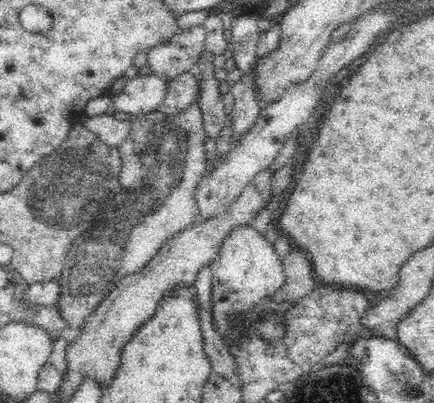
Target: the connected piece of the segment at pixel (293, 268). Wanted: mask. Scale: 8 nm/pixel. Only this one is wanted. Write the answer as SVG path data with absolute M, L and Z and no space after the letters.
M292 246L291 253L282 260L285 281L271 299L277 302L294 302L309 295L318 283L311 274L311 265L308 253Z

